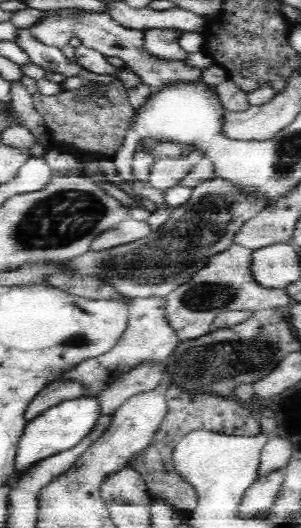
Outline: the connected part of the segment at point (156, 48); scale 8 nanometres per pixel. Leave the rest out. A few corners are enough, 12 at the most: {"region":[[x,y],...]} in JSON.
{"region":[[181,29],[145,30],[145,47],[163,59],[187,59]]}

